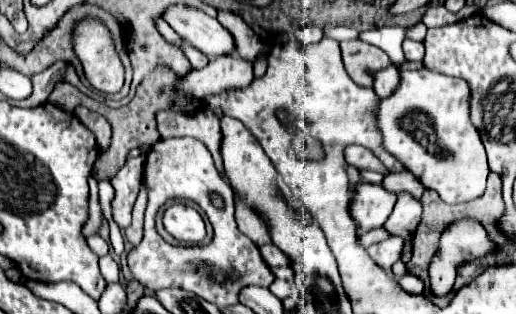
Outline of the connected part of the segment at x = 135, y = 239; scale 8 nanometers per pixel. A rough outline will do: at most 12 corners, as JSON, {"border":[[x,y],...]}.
{"border":[[146,181],[132,213],[132,223],[124,231],[132,245],[138,245],[144,235],[146,211]]}

